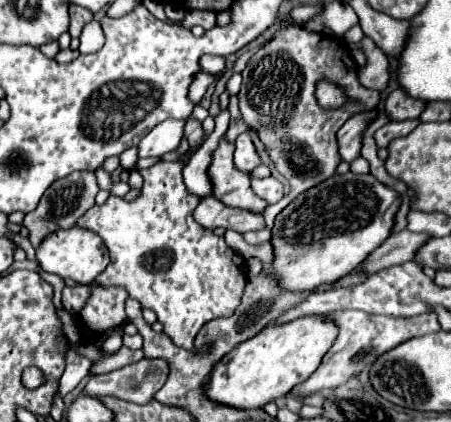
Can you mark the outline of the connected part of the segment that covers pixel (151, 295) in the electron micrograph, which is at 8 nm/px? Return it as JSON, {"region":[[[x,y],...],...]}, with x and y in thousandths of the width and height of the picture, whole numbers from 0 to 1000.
{"region":[[[428,275],[415,280],[408,322],[417,329],[424,355],[392,384],[353,384],[335,398],[322,398],[317,403],[317,455],[304,474],[282,479],[264,464],[242,464],[233,483],[224,483],[224,488],[211,483],[202,498],[193,498],[175,517],[171,536],[215,550],[242,592],[251,645],[224,645],[215,654],[211,673],[277,682],[286,706],[304,711],[317,730],[330,730],[348,744],[348,758],[361,768],[361,787],[392,820],[424,829],[428,806],[455,763],[463,763],[472,754],[508,749],[521,739],[521,730],[530,725],[548,659],[543,659],[543,611],[534,602],[525,602],[521,592],[512,592],[494,559],[477,559],[468,545],[441,536],[428,517],[428,498],[437,493],[441,469],[410,455],[401,408],[406,408],[406,393],[419,384],[424,365],[450,336],[455,308],[450,308],[446,289],[432,284]]]}

